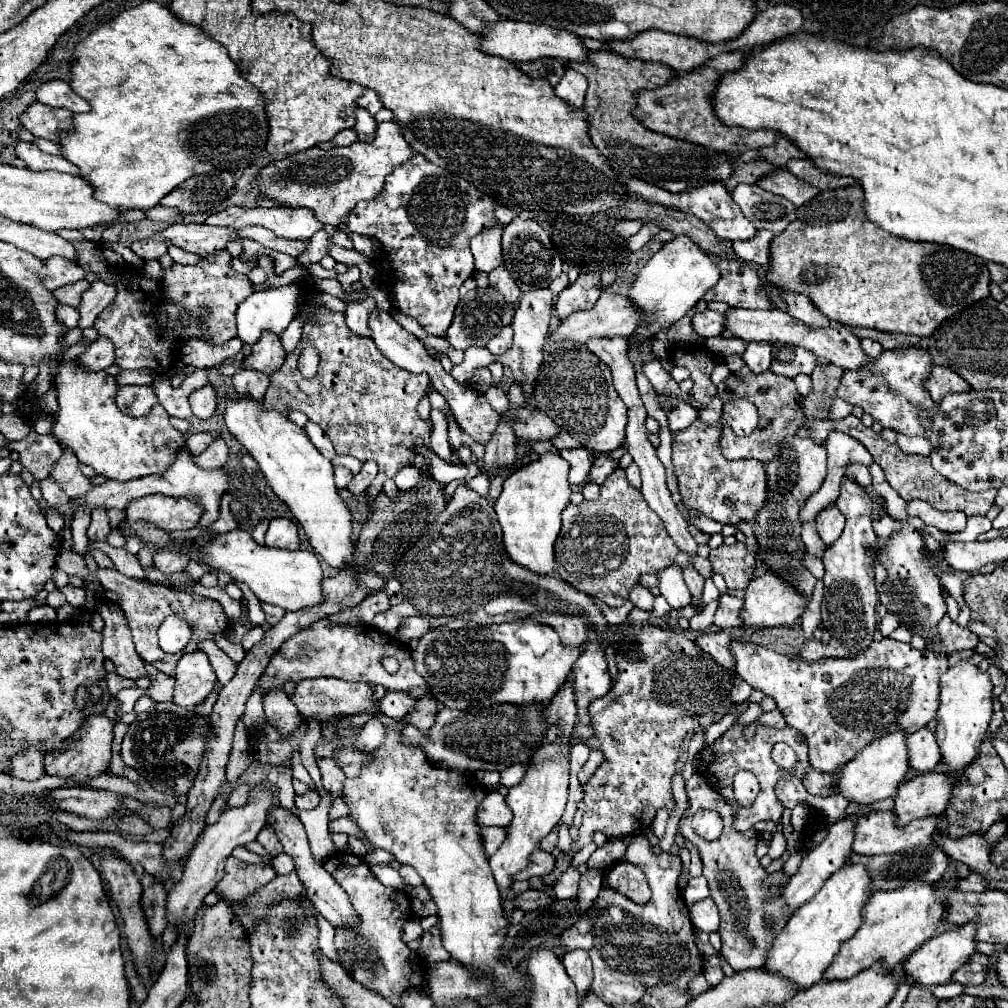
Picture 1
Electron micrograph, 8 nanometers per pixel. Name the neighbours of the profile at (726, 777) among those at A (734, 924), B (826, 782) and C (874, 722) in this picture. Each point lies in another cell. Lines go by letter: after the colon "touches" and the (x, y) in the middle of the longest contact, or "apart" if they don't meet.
A: touches (713, 789)
B: touches (807, 773)
C: touches (804, 740)

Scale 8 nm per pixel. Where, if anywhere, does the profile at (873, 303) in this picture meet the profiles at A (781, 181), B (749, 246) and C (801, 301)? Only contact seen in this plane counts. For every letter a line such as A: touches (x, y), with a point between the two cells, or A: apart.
A: touches (809, 200)
B: touches (770, 251)
C: touches (811, 301)

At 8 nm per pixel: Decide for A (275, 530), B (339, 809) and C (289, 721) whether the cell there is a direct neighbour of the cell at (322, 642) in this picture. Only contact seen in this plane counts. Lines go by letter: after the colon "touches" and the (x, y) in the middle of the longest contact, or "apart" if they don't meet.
A: apart
B: apart
C: touches (272, 687)

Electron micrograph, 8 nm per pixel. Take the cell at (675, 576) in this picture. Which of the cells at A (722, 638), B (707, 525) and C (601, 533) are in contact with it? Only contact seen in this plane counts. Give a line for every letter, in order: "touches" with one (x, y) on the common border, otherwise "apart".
A: apart
B: apart
C: touches (663, 566)

